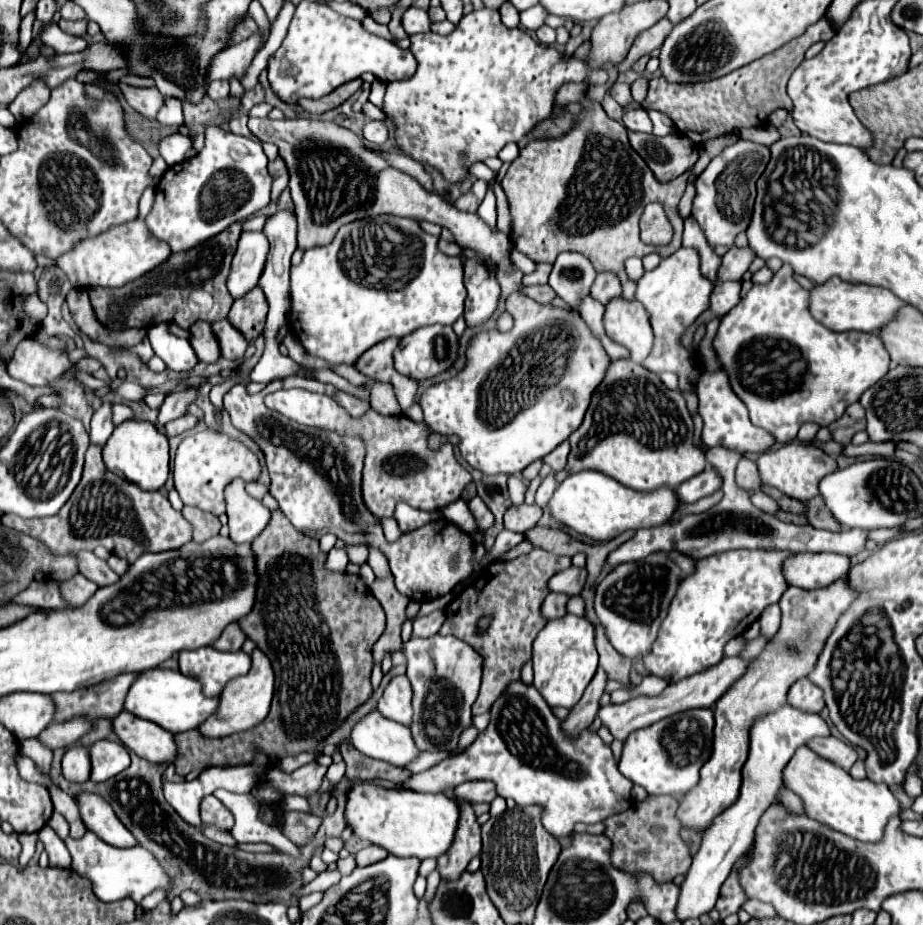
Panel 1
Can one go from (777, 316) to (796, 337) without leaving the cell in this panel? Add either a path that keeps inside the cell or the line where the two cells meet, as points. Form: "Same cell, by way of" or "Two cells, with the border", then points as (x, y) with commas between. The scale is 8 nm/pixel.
Same cell, by way of (798, 331)

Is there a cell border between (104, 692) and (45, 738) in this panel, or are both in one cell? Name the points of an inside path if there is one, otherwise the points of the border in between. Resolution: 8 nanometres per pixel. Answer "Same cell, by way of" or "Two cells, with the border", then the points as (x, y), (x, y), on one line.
Two cells, with the border (53, 722), (66, 723), (67, 721), (74, 719), (75, 717), (86, 717), (87, 719), (92, 719), (94, 721)

